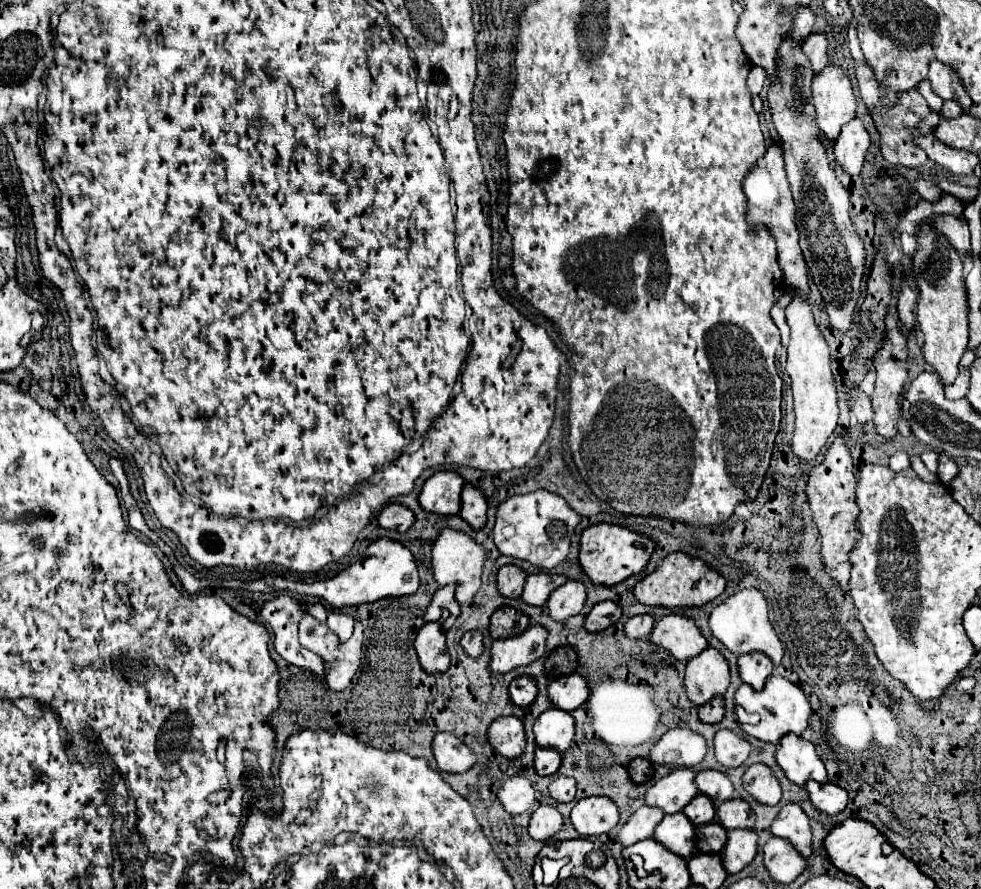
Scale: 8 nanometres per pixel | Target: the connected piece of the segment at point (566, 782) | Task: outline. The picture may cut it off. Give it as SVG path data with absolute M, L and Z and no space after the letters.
M557 776L551 784L549 784L549 794L557 800L557 802L571 802L575 800L575 780L567 778L567 776Z

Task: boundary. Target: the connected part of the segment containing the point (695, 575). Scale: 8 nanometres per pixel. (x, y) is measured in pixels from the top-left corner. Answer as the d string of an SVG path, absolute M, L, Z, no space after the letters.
M685 552L669 554L655 572L647 574L637 586L635 596L639 602L649 606L665 606L665 608L681 608L681 606L703 606L705 602L717 598L725 590L727 580L713 566L705 564L699 558L693 558Z

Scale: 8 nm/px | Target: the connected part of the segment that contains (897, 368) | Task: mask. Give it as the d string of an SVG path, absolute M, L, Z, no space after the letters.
M889 358L877 368L877 382L875 390L871 394L871 404L875 410L875 426L877 432L885 438L893 438L897 434L897 426L901 420L899 402L905 390L905 384L909 380L909 372L903 360Z

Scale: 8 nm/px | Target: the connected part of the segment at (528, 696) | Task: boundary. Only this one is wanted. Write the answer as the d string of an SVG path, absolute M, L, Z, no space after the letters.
M525 674L525 676L519 676L511 682L509 686L509 692L511 692L511 698L517 706L527 706L527 704L533 704L533 698L537 696L537 684L535 684L535 678Z

